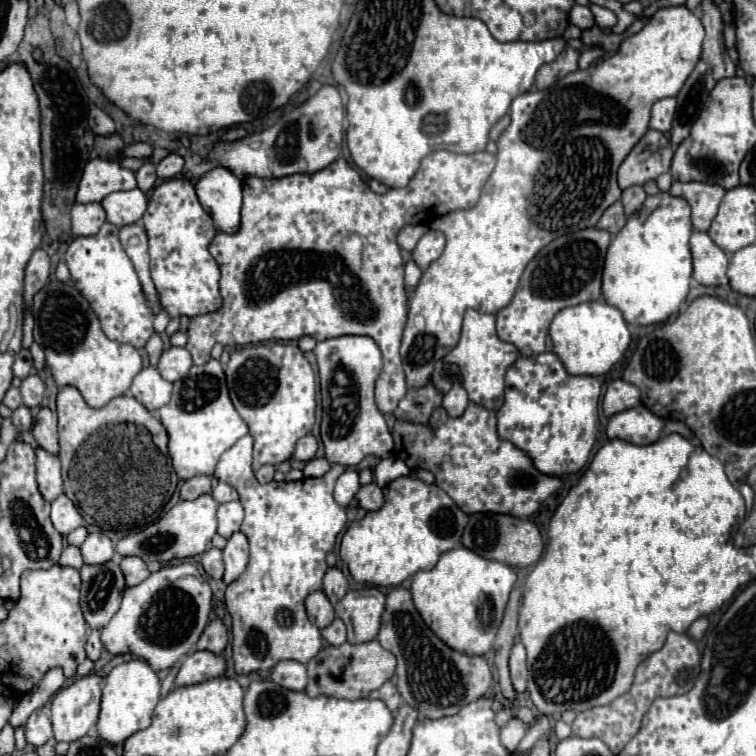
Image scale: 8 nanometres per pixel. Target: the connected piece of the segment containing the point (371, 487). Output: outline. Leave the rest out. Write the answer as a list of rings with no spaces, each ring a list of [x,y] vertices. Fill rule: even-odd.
[[[371,482],[357,492],[357,500],[367,512],[375,512],[383,506],[383,492],[375,482]]]

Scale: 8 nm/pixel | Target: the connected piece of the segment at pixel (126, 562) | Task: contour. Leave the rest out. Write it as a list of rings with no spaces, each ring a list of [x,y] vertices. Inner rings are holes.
[[[123,558],[121,560],[121,570],[125,574],[127,586],[137,586],[151,574],[147,570],[147,564],[141,562],[141,558]]]

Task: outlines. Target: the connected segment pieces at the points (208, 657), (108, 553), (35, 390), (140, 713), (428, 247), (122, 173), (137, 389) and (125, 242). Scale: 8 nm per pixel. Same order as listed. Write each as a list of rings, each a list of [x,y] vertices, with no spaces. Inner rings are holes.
[[[193,652],[183,658],[181,668],[175,678],[175,686],[191,686],[191,684],[201,684],[205,680],[217,678],[225,672],[225,660],[217,654],[209,652]]]
[[[101,532],[89,534],[79,550],[81,550],[81,556],[83,556],[85,564],[105,564],[105,562],[115,558],[113,542]]]
[[[31,374],[21,384],[21,398],[23,398],[23,404],[27,408],[39,406],[41,400],[43,400],[43,392],[45,392],[45,384],[37,374]]]
[[[133,658],[129,662],[115,666],[105,678],[105,686],[103,686],[101,712],[97,720],[99,736],[115,746],[115,744],[123,744],[131,734],[147,728],[151,724],[153,710],[159,702],[159,688],[161,682],[145,660]]]
[[[429,230],[415,246],[413,250],[413,260],[415,264],[425,270],[433,260],[437,260],[441,256],[445,248],[445,236],[441,232],[435,232],[435,230]]]
[[[95,158],[87,162],[83,170],[75,202],[81,204],[101,202],[111,192],[133,190],[133,188],[137,188],[137,180],[131,170],[121,168],[119,162]]]
[[[143,368],[131,384],[131,394],[149,410],[155,412],[161,406],[165,406],[171,398],[171,382],[165,382],[159,374],[157,368]]]
[[[135,222],[135,224],[129,224],[129,226],[123,226],[121,232],[119,232],[119,240],[121,240],[121,246],[123,250],[127,252],[127,256],[131,258],[135,270],[137,270],[137,276],[143,284],[143,290],[145,290],[145,296],[149,298],[149,304],[153,306],[153,310],[157,312],[159,310],[159,298],[157,298],[157,290],[155,290],[155,284],[149,276],[149,254],[147,254],[147,234],[145,234],[145,228],[141,222]]]

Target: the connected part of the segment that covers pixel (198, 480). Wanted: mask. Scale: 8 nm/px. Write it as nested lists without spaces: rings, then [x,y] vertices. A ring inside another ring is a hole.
[[[195,476],[191,480],[185,480],[181,486],[181,498],[183,500],[195,500],[203,494],[211,492],[211,478],[209,476]]]

